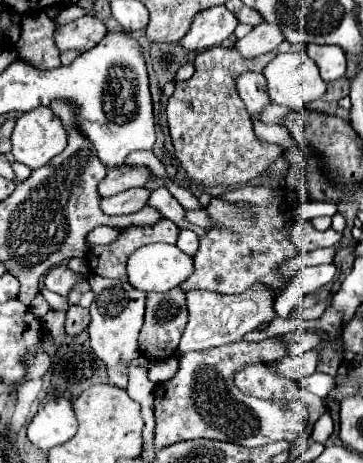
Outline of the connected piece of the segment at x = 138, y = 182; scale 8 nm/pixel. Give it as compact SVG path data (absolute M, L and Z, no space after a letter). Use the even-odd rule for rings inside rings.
M116 167L108 171L104 181L100 181L98 193L102 197L110 197L132 187L144 187L148 179L152 179L152 171L148 167Z

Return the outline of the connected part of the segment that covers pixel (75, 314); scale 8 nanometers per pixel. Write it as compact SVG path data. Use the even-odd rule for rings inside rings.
M72 305L66 311L66 333L68 335L80 335L90 323L90 311L80 307L80 305Z

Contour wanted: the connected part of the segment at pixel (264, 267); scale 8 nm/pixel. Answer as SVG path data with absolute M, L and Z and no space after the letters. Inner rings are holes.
M214 197L210 201L210 217L220 229L212 229L200 239L200 249L194 257L194 273L180 285L184 293L188 293L190 289L206 289L232 295L250 289L250 285L254 283L282 287L284 281L274 271L274 267L280 267L284 261L296 257L298 251L290 237L282 233L282 229L288 227L292 219L286 217L286 209L278 201L268 207L254 205L250 207L250 211L242 211L232 203ZM250 213L256 213L256 217L252 217Z

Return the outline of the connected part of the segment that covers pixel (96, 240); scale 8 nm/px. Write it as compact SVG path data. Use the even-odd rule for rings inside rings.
M98 227L92 229L92 233L86 237L86 247L94 247L94 245L102 245L102 243L110 243L114 241L114 237L118 237L118 229L110 229L110 227Z

